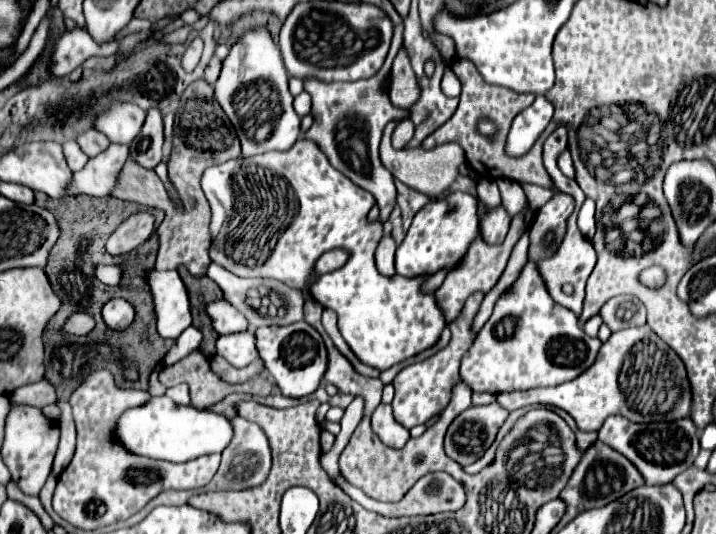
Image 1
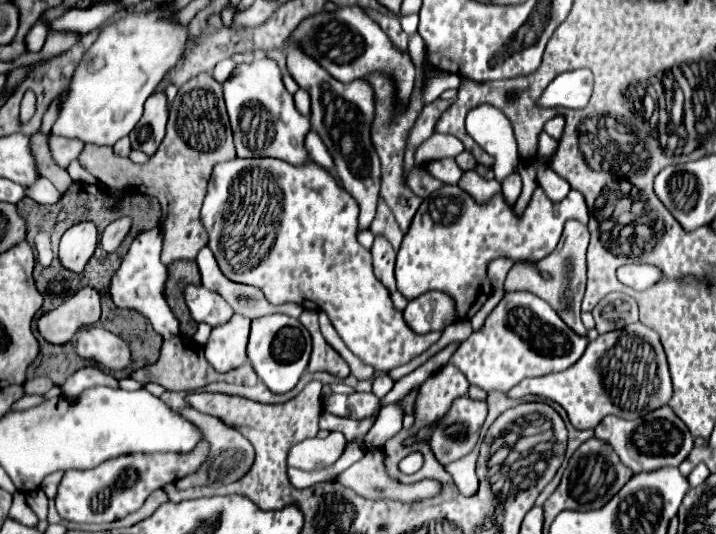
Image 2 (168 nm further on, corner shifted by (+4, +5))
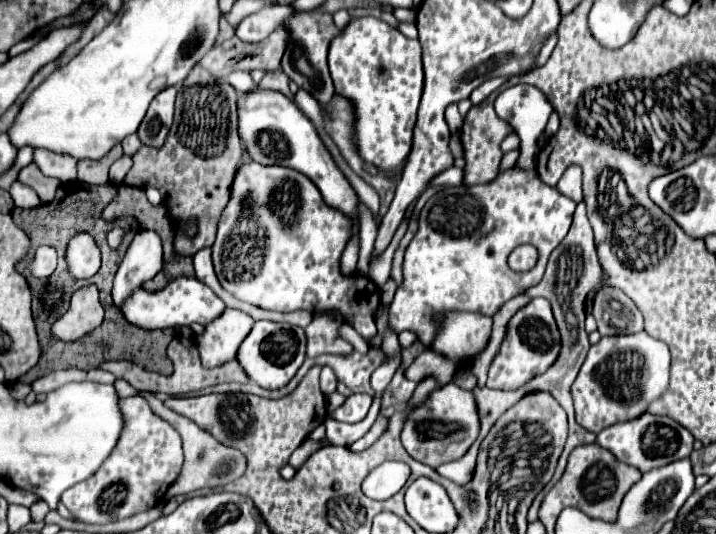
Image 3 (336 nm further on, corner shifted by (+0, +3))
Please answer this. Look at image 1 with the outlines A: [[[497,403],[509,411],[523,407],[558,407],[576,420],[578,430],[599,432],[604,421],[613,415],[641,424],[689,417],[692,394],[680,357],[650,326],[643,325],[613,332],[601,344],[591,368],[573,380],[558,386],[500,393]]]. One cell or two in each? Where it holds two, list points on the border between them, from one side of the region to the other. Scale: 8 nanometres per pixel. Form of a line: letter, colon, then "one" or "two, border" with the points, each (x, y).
A: one

